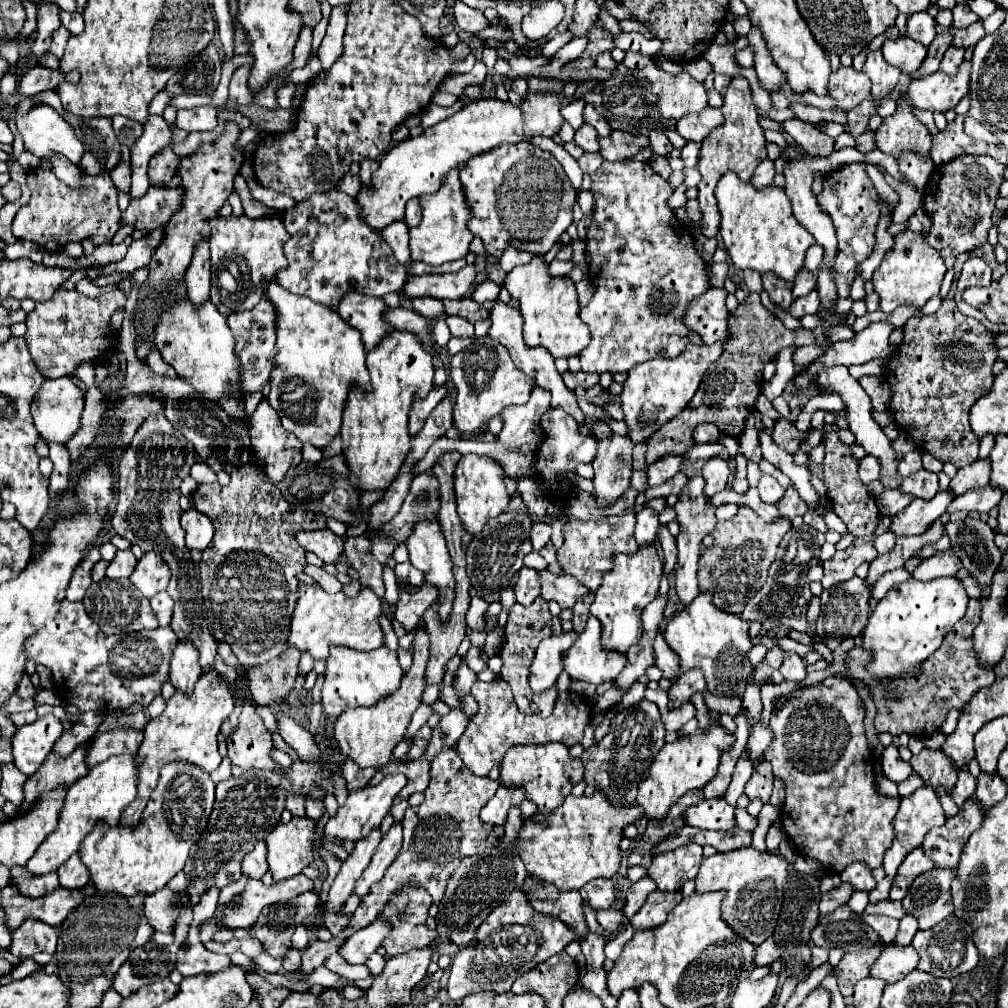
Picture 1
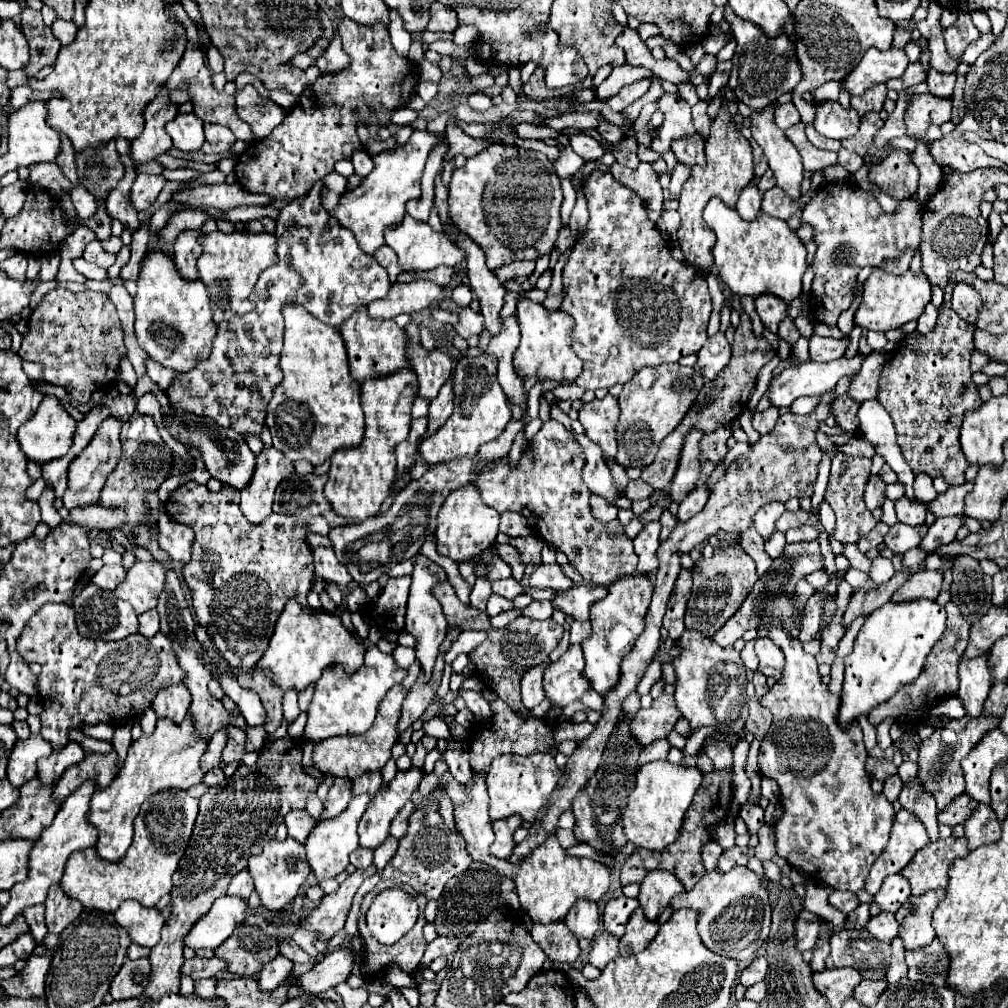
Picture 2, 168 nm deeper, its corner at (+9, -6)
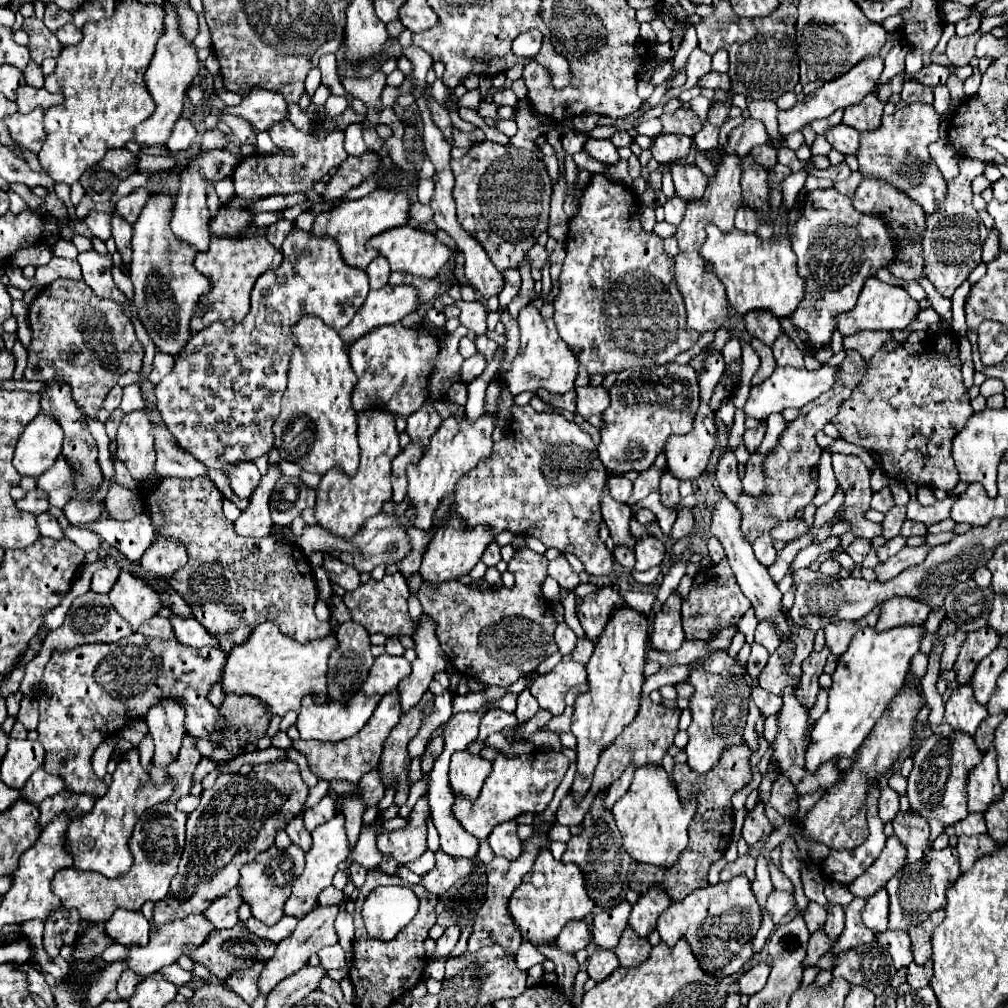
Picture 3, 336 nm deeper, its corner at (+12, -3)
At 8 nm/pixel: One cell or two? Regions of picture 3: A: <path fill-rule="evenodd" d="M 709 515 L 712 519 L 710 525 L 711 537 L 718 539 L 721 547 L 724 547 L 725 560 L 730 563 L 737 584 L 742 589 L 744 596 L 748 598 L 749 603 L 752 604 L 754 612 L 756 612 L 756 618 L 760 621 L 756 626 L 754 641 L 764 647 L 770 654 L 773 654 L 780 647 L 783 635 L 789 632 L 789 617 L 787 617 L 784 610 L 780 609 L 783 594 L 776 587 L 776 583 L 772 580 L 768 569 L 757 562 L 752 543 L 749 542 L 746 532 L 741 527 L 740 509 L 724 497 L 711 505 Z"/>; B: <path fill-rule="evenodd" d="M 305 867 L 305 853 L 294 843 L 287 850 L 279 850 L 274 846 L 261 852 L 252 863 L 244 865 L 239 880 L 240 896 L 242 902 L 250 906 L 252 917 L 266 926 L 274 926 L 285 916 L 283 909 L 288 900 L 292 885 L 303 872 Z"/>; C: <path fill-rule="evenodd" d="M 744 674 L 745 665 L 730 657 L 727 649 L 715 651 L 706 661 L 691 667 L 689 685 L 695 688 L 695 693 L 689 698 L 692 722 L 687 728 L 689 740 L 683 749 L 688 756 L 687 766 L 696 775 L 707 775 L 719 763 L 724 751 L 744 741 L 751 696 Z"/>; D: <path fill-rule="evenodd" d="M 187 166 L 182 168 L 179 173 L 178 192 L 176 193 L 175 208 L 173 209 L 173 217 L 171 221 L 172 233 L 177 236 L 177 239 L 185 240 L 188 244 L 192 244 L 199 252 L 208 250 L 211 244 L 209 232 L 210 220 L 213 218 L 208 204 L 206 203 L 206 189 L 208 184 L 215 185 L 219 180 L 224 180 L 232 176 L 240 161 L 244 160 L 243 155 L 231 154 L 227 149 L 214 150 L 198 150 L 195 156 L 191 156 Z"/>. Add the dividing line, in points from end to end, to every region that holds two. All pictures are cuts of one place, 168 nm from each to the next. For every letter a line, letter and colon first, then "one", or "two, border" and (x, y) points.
A: two, border (760, 621), (764, 619), (770, 620), (783, 634)
B: one
C: one
D: one

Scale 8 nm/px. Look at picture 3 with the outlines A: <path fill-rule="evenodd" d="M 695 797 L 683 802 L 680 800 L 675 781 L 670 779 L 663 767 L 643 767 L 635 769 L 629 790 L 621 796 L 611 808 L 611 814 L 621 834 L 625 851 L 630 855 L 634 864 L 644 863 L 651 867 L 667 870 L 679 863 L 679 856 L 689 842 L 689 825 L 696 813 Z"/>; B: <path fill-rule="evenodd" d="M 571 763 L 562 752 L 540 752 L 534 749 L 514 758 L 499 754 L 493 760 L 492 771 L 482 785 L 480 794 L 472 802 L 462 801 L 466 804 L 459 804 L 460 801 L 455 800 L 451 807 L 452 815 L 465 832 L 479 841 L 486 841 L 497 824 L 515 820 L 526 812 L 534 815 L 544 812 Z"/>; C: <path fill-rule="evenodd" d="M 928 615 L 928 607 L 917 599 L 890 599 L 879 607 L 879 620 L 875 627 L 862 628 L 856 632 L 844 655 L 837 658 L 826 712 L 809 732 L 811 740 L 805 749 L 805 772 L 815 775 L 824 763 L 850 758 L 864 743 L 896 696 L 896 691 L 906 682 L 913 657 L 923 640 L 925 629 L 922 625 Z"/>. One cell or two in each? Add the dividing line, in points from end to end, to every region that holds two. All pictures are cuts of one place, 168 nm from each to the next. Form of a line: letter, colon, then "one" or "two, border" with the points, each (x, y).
A: one
B: one
C: two, border (921, 626), (891, 627), (881, 632), (878, 632), (875, 627)

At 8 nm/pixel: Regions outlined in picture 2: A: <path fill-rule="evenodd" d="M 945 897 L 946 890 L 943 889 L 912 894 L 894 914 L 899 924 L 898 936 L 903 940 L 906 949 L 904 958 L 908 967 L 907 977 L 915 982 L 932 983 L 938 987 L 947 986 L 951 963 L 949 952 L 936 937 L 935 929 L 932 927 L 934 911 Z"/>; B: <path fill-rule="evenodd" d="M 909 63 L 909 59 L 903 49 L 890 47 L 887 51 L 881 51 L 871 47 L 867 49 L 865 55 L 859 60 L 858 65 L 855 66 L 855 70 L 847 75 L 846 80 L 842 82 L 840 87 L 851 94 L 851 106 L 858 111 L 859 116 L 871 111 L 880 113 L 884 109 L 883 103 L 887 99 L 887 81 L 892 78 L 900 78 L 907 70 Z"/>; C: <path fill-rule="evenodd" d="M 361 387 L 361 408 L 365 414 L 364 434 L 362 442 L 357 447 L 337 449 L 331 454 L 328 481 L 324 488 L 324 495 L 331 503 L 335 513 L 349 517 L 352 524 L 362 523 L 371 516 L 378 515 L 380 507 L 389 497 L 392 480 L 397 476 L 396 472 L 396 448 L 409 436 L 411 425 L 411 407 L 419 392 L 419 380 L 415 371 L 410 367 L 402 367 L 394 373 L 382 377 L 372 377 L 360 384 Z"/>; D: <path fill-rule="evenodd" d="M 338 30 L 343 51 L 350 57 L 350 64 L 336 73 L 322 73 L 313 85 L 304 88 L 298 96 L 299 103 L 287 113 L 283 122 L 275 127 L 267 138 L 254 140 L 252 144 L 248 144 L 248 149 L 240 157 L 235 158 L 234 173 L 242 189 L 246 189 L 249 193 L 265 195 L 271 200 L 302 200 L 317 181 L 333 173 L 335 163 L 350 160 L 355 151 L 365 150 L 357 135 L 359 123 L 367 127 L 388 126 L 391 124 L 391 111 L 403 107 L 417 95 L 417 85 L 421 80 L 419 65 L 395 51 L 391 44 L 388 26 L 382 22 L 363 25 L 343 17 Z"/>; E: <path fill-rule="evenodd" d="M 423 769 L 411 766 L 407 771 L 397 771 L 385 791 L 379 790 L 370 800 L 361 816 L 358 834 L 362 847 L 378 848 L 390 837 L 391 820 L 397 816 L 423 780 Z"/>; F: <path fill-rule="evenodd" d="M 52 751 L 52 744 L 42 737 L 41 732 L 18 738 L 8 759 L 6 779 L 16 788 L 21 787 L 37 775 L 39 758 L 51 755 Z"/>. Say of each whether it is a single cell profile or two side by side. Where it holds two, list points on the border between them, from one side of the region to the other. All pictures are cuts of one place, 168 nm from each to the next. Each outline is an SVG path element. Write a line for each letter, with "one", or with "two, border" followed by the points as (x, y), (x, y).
A: two, border (935, 935), (925, 946), (906, 950)
B: two, border (886, 83), (879, 82), (860, 94), (851, 94)
C: one
D: one
E: one
F: one

